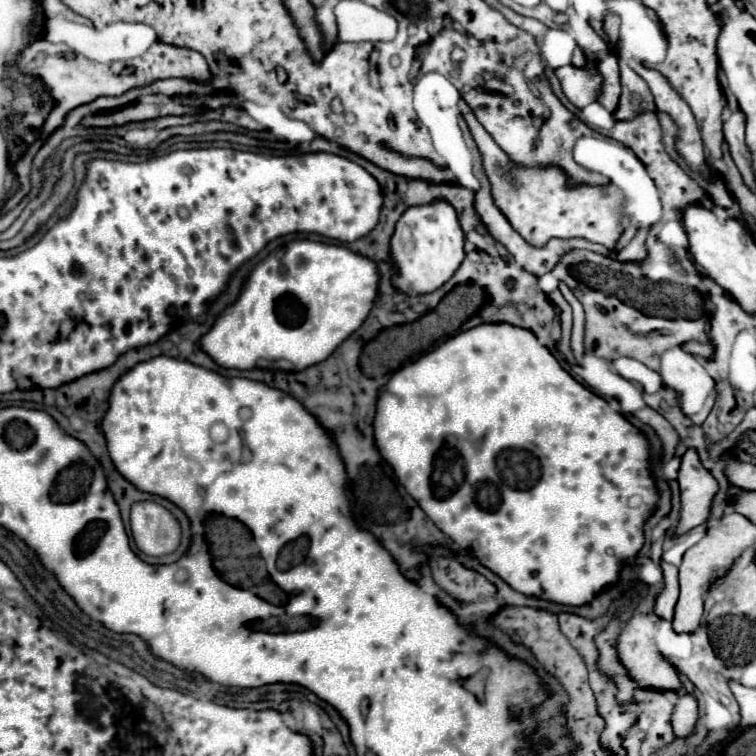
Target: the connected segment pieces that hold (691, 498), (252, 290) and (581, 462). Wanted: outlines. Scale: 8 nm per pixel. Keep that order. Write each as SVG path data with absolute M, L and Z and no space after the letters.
M687 451L681 459L679 469L681 487L681 519L677 525L677 535L705 523L711 513L713 499L719 491L719 481L707 471L697 455L697 451Z
M309 239L293 241L283 259L275 259L271 255L249 273L237 301L215 319L199 345L201 351L225 369L253 369L257 359L285 359L293 363L293 371L301 371L325 361L365 321L375 295L377 265L373 265L367 257L337 245L325 245Z
M483 323L469 331L463 331L447 341L443 341L435 351L419 357L417 361L405 365L383 387L377 413L375 413L375 441L381 455L391 463L395 475L409 491L409 495L419 503L427 517L465 553L477 557L479 563L499 575L511 589L561 605L589 605L605 587L619 581L623 567L635 557L643 543L643 525L655 513L659 505L659 491L651 473L651 445L647 437L631 425L613 403L595 395L579 381L575 381L553 357L553 353L537 341L529 329L521 329L509 323Z

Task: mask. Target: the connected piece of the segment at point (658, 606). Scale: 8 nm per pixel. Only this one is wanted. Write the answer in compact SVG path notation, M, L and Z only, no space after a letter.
M661 563L663 567L663 575L665 575L665 589L659 593L657 601L655 601L655 613L661 619L673 621L675 615L675 605L679 601L679 569L671 563Z

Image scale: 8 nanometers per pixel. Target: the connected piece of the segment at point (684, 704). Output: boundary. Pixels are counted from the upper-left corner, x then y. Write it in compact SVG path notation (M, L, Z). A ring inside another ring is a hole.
M679 695L679 703L673 711L673 731L677 737L689 737L695 731L695 725L699 721L699 705L693 695Z

